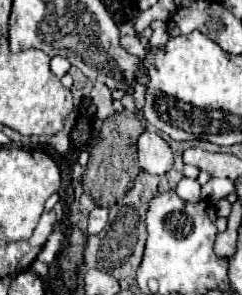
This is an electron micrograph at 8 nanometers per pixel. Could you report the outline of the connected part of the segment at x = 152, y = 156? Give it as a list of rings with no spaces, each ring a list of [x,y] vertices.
[[[144,130],[138,138],[138,164],[148,174],[166,174],[172,168],[172,150],[156,132]]]

